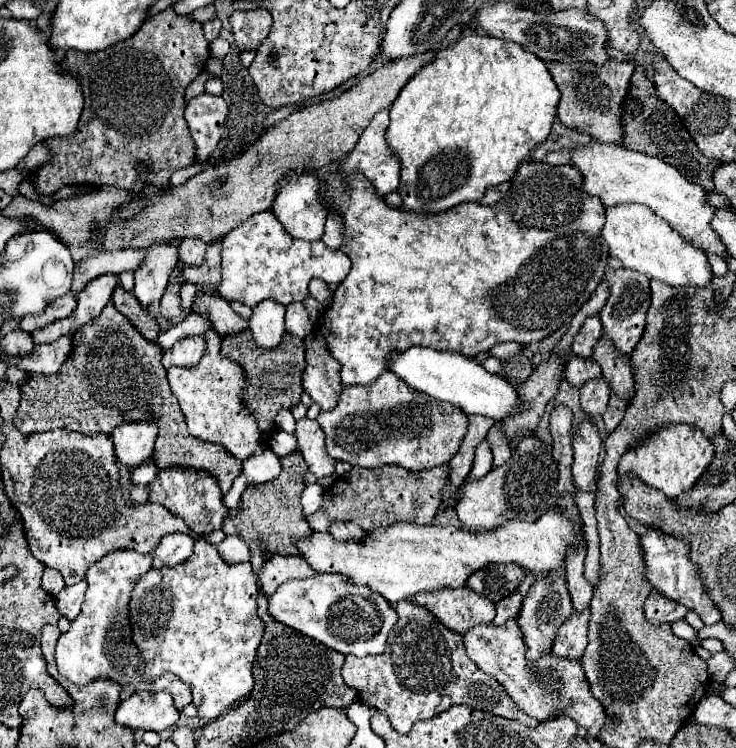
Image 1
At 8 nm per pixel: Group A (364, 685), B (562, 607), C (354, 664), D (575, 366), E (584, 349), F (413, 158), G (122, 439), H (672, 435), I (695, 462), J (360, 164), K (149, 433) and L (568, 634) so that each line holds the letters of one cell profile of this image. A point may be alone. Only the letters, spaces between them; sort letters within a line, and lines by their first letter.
A C
B
D
E
F
G K
H I
J
L

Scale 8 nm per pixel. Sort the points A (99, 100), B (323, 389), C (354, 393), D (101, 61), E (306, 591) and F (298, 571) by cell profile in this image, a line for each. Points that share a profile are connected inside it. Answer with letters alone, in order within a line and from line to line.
A D
B
C
E
F

